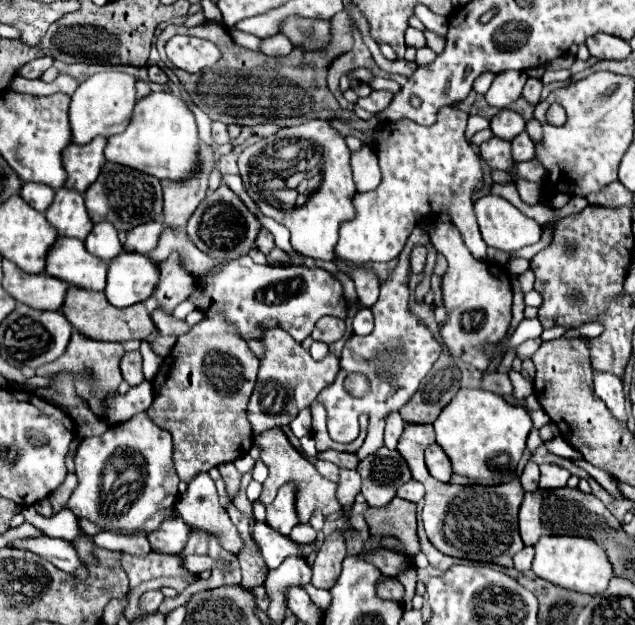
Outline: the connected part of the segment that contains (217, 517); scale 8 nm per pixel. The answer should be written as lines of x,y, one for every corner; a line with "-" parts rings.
208,474
196,476
196,478
188,484
188,490
186,490
184,494
180,494
180,498
176,500
174,508
180,512
182,520
184,520
188,526
192,526
194,530
200,528
200,530
204,530
204,532
208,532
208,534
212,534
212,536
216,536
218,542
220,542
220,546
222,546
224,550
228,550
230,554
238,556
240,550
244,548
244,542
242,542
242,538
240,538
236,526
232,524
228,512
226,512
226,510
220,506
220,502
218,502
218,494
216,494
214,480
212,480

